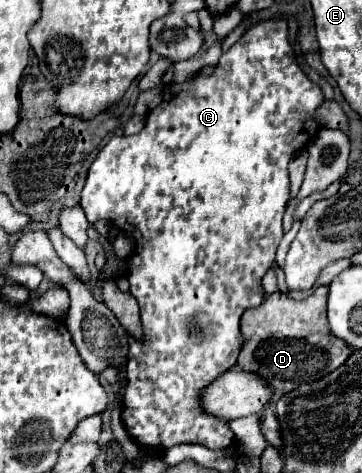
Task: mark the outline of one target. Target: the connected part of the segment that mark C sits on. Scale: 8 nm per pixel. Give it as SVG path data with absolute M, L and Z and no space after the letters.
M284 19L274 21L262 21L254 27L250 27L238 43L234 43L228 51L222 53L218 65L214 67L212 75L196 73L190 81L184 83L170 83L162 91L162 101L156 105L146 119L146 125L140 133L132 137L112 137L108 145L98 153L94 163L90 165L86 185L80 195L80 207L86 213L86 219L90 225L96 221L108 221L116 229L130 235L136 243L136 257L130 257L128 261L128 281L130 281L130 293L136 297L140 305L142 315L142 327L146 341L136 343L130 337L130 351L128 351L128 369L126 379L128 387L124 393L124 409L122 409L122 421L128 429L128 433L142 445L150 445L156 449L168 449L178 443L200 443L210 449L224 449L234 447L234 433L228 427L228 421L214 419L206 415L200 405L200 391L214 381L220 373L230 369L236 363L238 351L242 347L242 335L240 335L240 315L248 307L256 307L264 299L264 289L260 285L260 279L270 269L276 247L284 235L282 229L282 217L290 199L290 177L288 177L288 163L290 159L310 141L310 137L318 131L320 121L316 119L316 109L322 105L324 95L320 87L316 87L304 71L296 63L296 55L292 51L292 45L288 41L288 23Z

